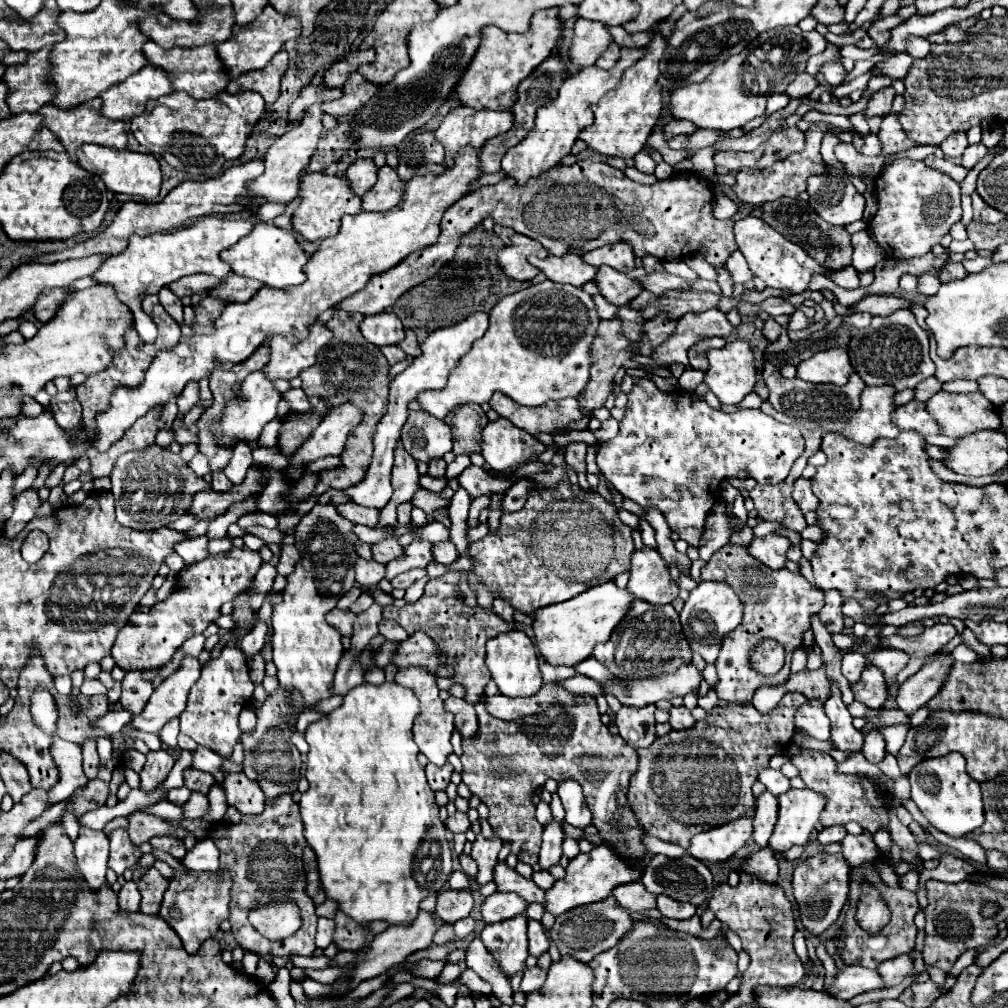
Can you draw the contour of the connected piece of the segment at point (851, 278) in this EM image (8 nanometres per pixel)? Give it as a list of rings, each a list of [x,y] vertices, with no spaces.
[[[852,265],[841,269],[839,272],[836,272],[835,275],[831,276],[833,282],[842,288],[856,289],[859,287],[858,272],[852,267]]]

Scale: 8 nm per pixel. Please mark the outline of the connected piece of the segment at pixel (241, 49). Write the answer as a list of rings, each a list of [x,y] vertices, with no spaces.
[[[268,4],[254,22],[246,26],[236,26],[234,36],[218,44],[218,56],[224,60],[224,64],[228,64],[228,72],[232,72],[232,78],[238,78],[250,70],[262,70],[272,60],[272,56],[282,48],[284,42],[298,40],[300,34],[302,28],[298,18],[280,14],[274,6]]]

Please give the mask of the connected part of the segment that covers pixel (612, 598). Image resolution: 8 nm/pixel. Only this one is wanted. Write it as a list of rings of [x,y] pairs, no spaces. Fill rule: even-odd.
[[[614,580],[590,586],[582,594],[542,608],[534,612],[534,634],[540,654],[554,666],[576,666],[578,662],[592,656],[592,650],[600,642],[608,642],[612,630],[628,614],[634,596],[628,590],[620,590]]]

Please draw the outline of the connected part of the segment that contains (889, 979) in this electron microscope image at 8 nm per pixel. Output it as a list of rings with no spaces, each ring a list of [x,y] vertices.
[[[902,954],[902,956],[896,956],[894,960],[882,962],[878,966],[878,972],[880,976],[884,976],[886,988],[898,986],[904,978],[908,978],[914,972],[914,960],[910,954]]]

